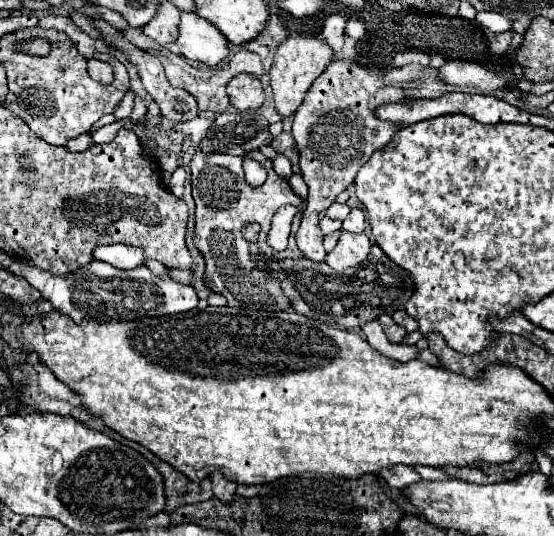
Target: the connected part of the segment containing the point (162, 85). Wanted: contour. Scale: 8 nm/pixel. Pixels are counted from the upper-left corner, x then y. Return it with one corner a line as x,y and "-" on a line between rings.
95,19
95,25
97,25
97,29
105,35
105,39
107,39
109,43
113,43
117,49
121,49
121,51
131,59
131,63
139,65
141,81
143,81
147,93
149,93
149,95
155,99
155,103
159,105
163,117
167,117
169,121
179,121
179,123
183,123
183,121
191,121
191,119
195,119
195,117
199,115
199,107
197,107
195,97
193,97
189,91
183,91
183,89
179,89
179,87
173,87
173,85
167,81
165,71
163,71
163,65
161,65
161,61
159,61
157,57
153,57
153,55
149,55
149,53
143,53
143,51
139,51
137,47
133,47
131,43
127,43
127,41
123,39
121,31
115,29
115,27
111,27
109,23

